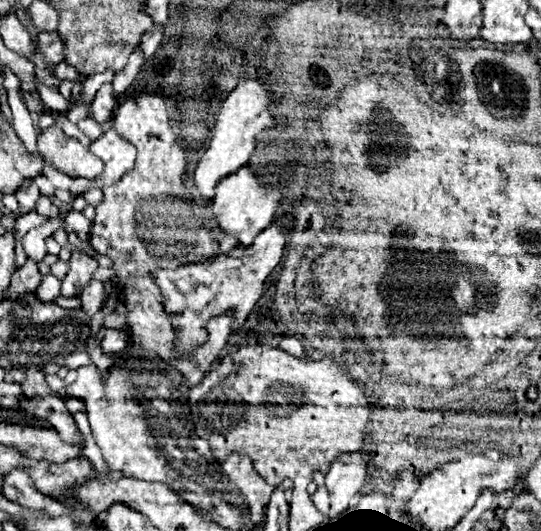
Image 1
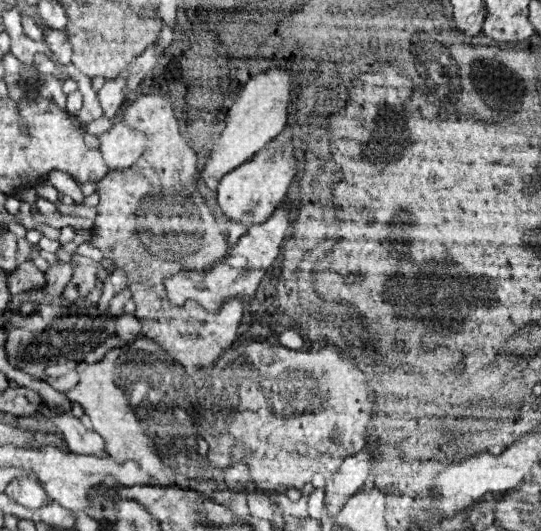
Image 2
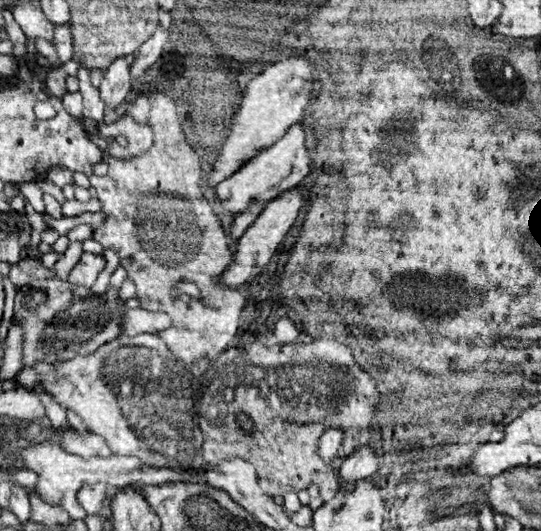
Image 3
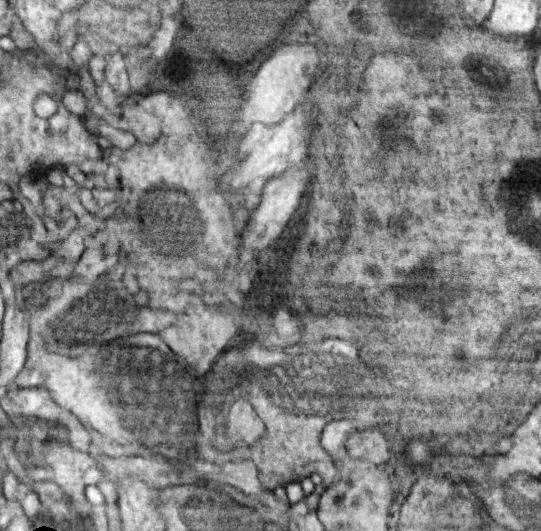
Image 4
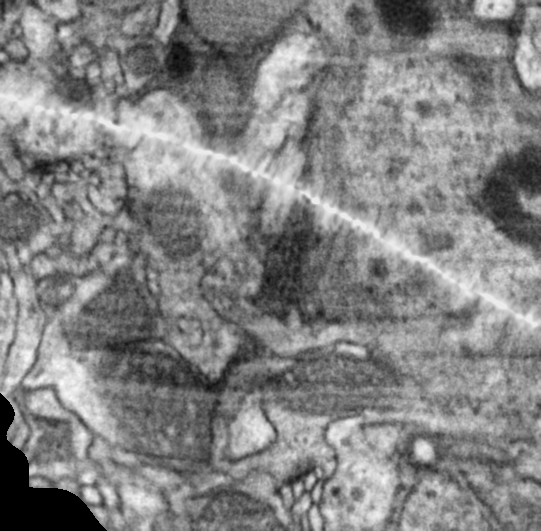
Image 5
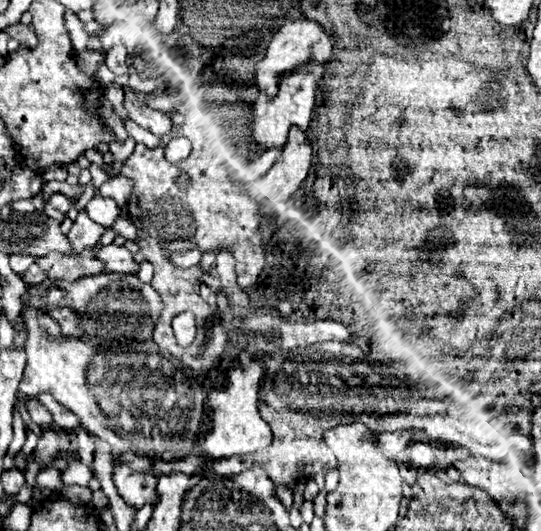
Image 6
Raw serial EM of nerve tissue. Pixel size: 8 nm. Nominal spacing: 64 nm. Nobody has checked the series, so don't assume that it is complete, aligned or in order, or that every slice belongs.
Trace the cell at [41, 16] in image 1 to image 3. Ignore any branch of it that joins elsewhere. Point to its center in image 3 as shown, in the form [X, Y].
[57, 10]

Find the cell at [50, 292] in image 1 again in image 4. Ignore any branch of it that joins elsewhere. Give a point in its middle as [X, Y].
[70, 252]

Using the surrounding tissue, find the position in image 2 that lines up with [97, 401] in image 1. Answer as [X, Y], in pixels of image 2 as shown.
[101, 405]

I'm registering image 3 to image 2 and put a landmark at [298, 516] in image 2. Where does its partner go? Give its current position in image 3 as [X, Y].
[295, 526]

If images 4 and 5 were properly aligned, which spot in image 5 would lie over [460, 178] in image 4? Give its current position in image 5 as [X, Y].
[447, 172]

